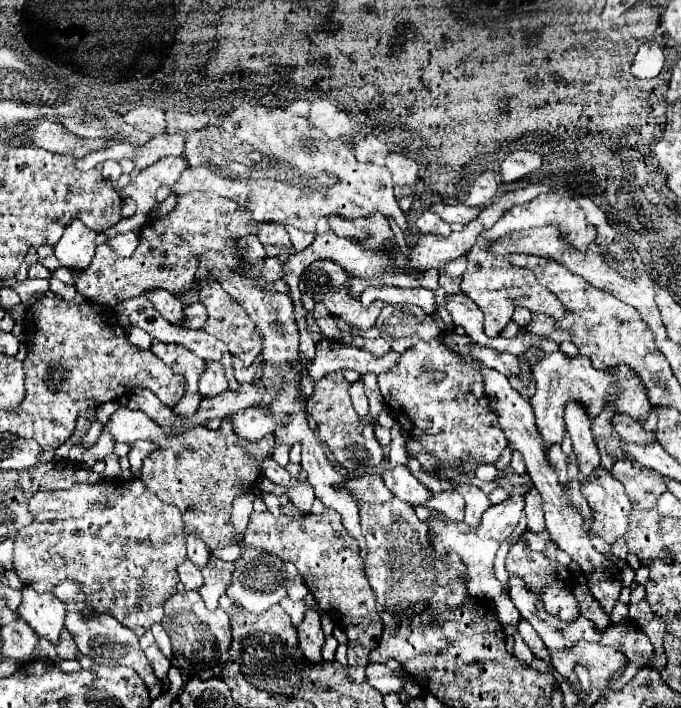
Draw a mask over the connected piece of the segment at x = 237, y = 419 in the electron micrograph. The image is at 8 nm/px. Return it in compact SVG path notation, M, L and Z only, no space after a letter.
M246 408L234 414L234 430L238 436L246 436L248 440L260 440L268 432L274 432L274 416L264 414L260 408Z

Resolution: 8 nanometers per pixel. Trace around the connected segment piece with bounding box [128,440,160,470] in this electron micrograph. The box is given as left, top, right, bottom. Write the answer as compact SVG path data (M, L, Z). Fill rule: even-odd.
M138 440L138 442L134 442L134 446L132 446L132 450L130 450L130 454L128 454L128 458L130 458L130 468L134 470L134 468L140 468L142 466L142 460L146 458L146 456L150 456L152 451L159 450L160 447L152 442L148 442L148 440Z

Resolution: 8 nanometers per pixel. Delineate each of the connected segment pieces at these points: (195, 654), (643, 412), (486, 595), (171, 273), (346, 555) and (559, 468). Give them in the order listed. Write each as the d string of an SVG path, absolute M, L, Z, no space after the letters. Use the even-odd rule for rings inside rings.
M178 592L164 604L162 626L172 638L174 662L188 676L198 676L202 680L220 678L224 664L228 662L228 652L232 646L232 628L230 616L218 608L216 612L208 610L198 592Z
M562 352L546 354L546 360L540 360L534 368L534 380L536 380L536 394L530 398L534 416L536 416L536 428L544 438L544 448L550 450L554 444L562 444L566 434L566 422L564 422L564 408L572 400L576 404L582 404L590 418L596 418L606 404L614 404L616 412L628 414L634 420L644 422L652 410L644 384L640 378L630 372L626 366L616 366L608 370L596 370L590 364L590 358L576 356L566 358Z
M514 484L512 490L508 492L508 498L500 504L494 504L490 506L484 516L482 516L482 524L478 528L470 528L466 522L462 524L454 524L452 520L444 520L444 522L438 522L438 520L430 520L428 526L430 526L430 534L432 534L432 544L434 544L434 550L436 554L450 554L450 552L456 552L462 562L466 564L466 584L468 584L468 590L474 598L478 600L488 600L496 606L496 610L500 612L500 622L502 624L512 624L512 626L518 626L520 622L520 612L516 610L516 606L512 604L510 596L504 592L504 588L500 586L500 582L496 580L494 576L494 556L500 548L500 544L514 532L520 516L522 516L522 510L524 510L524 496L526 492L530 490L532 486L520 486L520 484Z
M212 192L182 194L182 196L178 196L176 210L172 210L164 218L150 220L144 224L144 230L140 230L140 244L130 258L122 260L122 258L114 256L114 252L106 244L97 246L92 264L88 268L80 270L80 274L76 278L76 288L88 300L96 300L110 308L120 304L122 300L140 296L152 288L162 288L162 290L168 290L174 296L178 296L178 294L190 290L190 286L194 282L194 274L198 270L198 256L204 250L222 252L228 258L228 266L234 272L244 268L248 264L248 260L244 254L240 254L236 240L242 236L248 236L248 234L258 236L262 246L280 248L278 260L280 260L280 264L286 264L288 258L294 254L286 228L280 224L260 224L258 230L250 230L248 228L250 222L254 222L252 214L246 208L242 208L240 204L236 204L234 200L226 200ZM214 234L216 234L216 238L212 240L210 236L214 236ZM168 278L174 282L170 282Z
M326 508L322 514L306 516L302 522L290 522L286 526L278 526L272 514L252 514L248 524L248 536L244 536L244 544L266 550L282 560L292 562L318 606L330 614L338 626L348 634L348 664L350 666L366 666L368 654L378 646L382 636L382 618L376 612L374 590L370 588L364 572L358 542L348 534L342 526L342 518L332 508Z
M560 446L554 448L554 450L550 450L550 464L552 464L552 468L558 474L558 482L566 484L568 482L568 476L566 476L566 464L568 462L566 462L566 456L564 456L564 452L562 452Z

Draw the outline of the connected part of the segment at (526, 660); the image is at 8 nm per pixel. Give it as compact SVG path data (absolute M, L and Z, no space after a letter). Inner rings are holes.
M514 632L514 654L522 664L530 664L534 660L534 654L530 652L530 648L524 644L522 636L518 632Z

